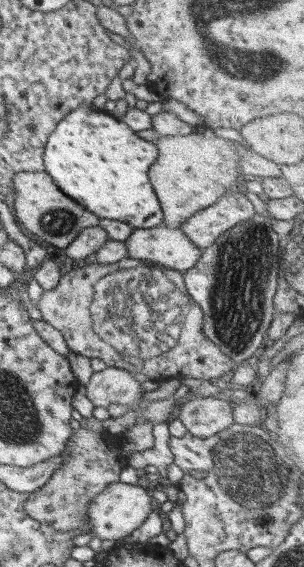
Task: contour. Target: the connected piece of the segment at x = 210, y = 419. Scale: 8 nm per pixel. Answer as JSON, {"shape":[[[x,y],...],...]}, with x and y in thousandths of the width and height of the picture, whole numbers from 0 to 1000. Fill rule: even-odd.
{"shape":[[[615,700],[589,709],[569,732],[612,764],[678,774],[753,755],[766,739],[757,714],[701,714],[701,700]]]}

